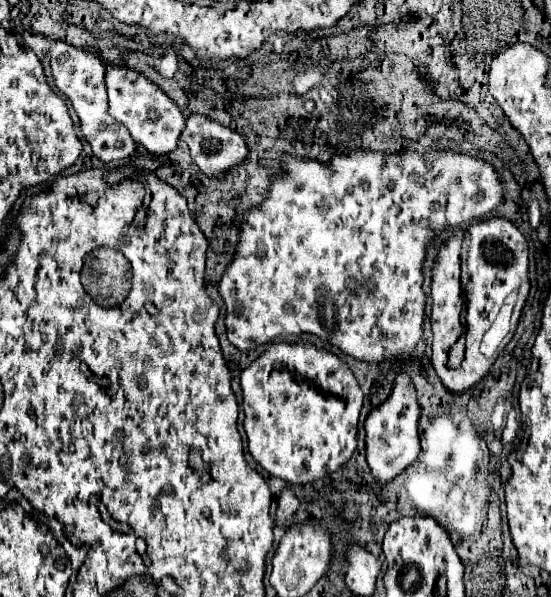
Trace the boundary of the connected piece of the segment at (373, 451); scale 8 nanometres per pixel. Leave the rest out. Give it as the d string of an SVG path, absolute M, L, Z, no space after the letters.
M401 372L396 376L392 394L386 402L378 408L372 409L366 418L366 462L370 466L370 472L380 482L392 482L396 476L400 476L408 466L414 464L414 460L420 456L420 404L414 396L414 386L406 373Z

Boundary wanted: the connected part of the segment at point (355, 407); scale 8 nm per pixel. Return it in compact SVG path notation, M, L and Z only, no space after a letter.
M272 344L256 362L242 372L244 390L244 430L252 458L272 476L290 484L310 484L322 480L348 464L356 450L358 416L362 390L344 362L312 344Z

